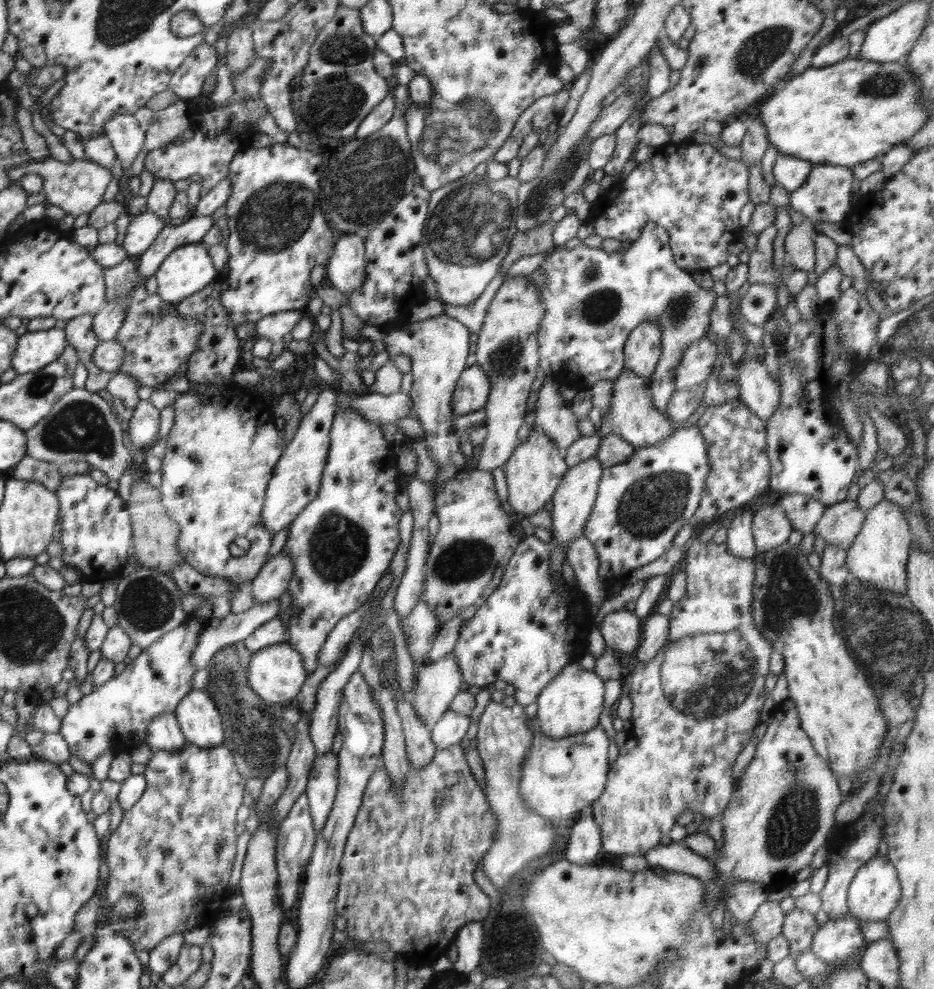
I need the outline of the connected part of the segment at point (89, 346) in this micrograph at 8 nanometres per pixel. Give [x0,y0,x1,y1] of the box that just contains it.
[65,314,100,366]

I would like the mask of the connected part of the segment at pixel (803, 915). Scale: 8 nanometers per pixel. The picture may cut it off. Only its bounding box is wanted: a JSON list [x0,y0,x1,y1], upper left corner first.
[782,908,820,959]

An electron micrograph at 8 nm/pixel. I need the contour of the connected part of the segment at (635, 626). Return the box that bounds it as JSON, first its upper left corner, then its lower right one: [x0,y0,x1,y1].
[599,610,643,669]

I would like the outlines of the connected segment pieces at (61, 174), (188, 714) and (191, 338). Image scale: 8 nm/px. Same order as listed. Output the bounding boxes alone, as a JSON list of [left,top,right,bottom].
[[7,156,112,218],[174,689,223,748],[104,259,203,386]]

